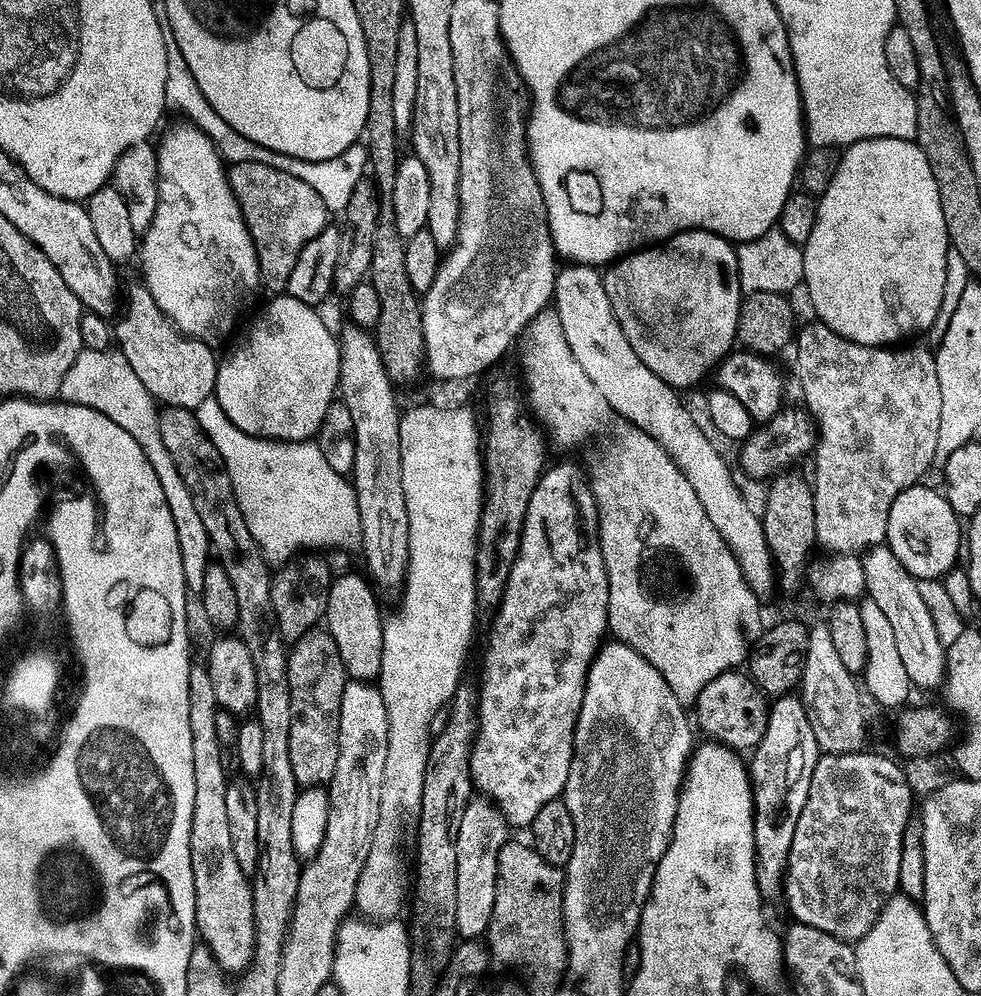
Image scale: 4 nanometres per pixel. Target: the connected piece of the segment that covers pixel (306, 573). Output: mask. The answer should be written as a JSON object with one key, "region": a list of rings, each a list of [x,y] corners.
{"region":[[[304,554],[283,565],[272,577],[272,605],[285,644],[296,644],[325,623],[330,606],[334,571],[320,554]]]}

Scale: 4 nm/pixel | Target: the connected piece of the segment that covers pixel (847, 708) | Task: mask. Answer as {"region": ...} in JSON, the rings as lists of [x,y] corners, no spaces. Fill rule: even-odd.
{"region":[[[826,626],[813,627],[809,634],[804,658],[802,699],[810,718],[810,726],[814,726],[814,738],[818,738],[821,753],[850,755],[865,751],[864,739],[868,736],[868,724],[864,721],[866,700],[857,677],[852,676],[842,663],[834,646],[834,638],[830,638],[830,630]]]}

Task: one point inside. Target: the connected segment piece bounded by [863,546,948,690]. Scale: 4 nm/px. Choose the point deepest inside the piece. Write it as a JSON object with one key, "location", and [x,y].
{"location":[890,585]}

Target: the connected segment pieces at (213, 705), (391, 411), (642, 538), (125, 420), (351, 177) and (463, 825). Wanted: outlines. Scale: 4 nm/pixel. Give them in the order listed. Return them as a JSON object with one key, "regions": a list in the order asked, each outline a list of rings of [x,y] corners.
{"regions":[[[[204,662],[193,663],[190,670],[190,738],[194,738],[194,822],[190,850],[194,870],[194,890],[197,894],[196,931],[217,960],[221,971],[236,978],[248,971],[254,958],[256,927],[254,926],[254,894],[250,876],[238,866],[234,854],[234,841],[230,838],[229,817],[226,811],[226,790],[230,783],[228,768],[224,765],[226,753],[222,742],[218,742],[218,714],[222,711],[214,694],[213,679]]],[[[348,326],[340,341],[338,390],[342,404],[354,421],[356,460],[352,485],[358,498],[359,518],[362,522],[362,553],[375,587],[381,593],[397,593],[408,579],[410,552],[409,506],[406,505],[405,476],[402,470],[402,410],[398,408],[397,389],[382,362],[375,337],[367,329]]],[[[628,430],[628,433],[618,437],[609,446],[608,453],[593,468],[590,468],[590,483],[600,515],[600,545],[602,546],[602,554],[606,558],[606,570],[610,578],[611,635],[619,643],[630,646],[642,658],[646,658],[646,662],[650,662],[650,666],[654,666],[654,670],[658,670],[658,674],[662,674],[662,678],[666,678],[666,686],[670,686],[670,690],[674,690],[674,698],[678,698],[680,704],[695,705],[710,682],[720,675],[739,669],[749,659],[750,645],[760,639],[762,635],[762,627],[760,628],[761,601],[752,593],[734,554],[726,546],[726,542],[720,537],[718,530],[714,530],[710,518],[706,518],[706,510],[702,510],[702,502],[698,502],[698,494],[694,490],[694,486],[690,486],[690,482],[684,477],[682,470],[672,461],[672,455],[657,440],[651,440],[649,436],[639,430]]],[[[120,350],[81,352],[70,374],[66,374],[66,382],[62,382],[59,399],[66,404],[80,404],[84,408],[93,408],[98,414],[110,418],[110,422],[122,426],[122,430],[126,430],[126,434],[130,434],[130,438],[134,438],[134,442],[138,442],[138,446],[142,446],[148,453],[150,462],[155,466],[158,478],[162,482],[162,490],[166,490],[166,502],[170,502],[174,526],[178,526],[178,546],[182,546],[182,570],[186,574],[186,582],[193,593],[203,593],[204,575],[210,563],[208,535],[202,526],[202,518],[198,518],[198,510],[194,510],[194,498],[190,498],[190,490],[186,490],[157,429],[148,428],[148,420],[155,421],[158,412],[157,409],[148,408],[150,395],[146,386],[134,382],[130,362]]],[[[231,135],[228,136],[219,137],[218,140],[218,147],[225,161],[243,162],[249,160],[266,166],[274,166],[274,170],[282,170],[286,174],[306,182],[306,186],[310,186],[310,190],[314,190],[322,198],[322,202],[326,202],[328,211],[332,214],[346,212],[354,195],[355,186],[358,185],[358,182],[366,179],[366,173],[370,168],[369,149],[363,143],[354,145],[350,150],[346,150],[346,154],[342,154],[338,158],[330,158],[326,162],[302,162],[298,158],[290,158],[286,154],[278,154],[274,150],[266,150],[257,144],[244,143]]],[[[474,798],[466,806],[456,835],[458,846],[458,914],[456,932],[465,941],[480,940],[485,935],[494,914],[494,898],[498,894],[498,858],[510,843],[506,818],[487,798]]]]}

